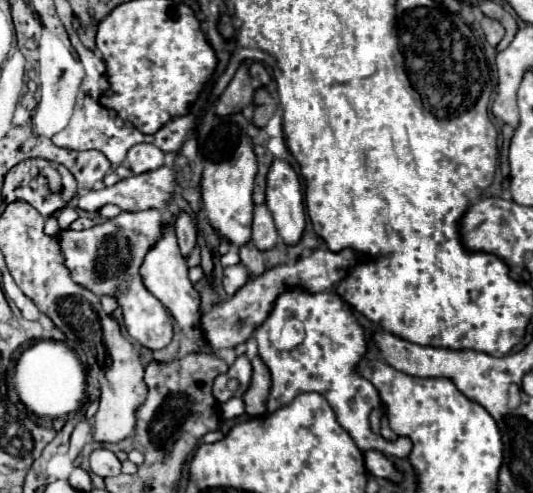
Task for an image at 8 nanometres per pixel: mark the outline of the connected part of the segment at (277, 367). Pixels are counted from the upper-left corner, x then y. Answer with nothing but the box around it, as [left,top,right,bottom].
[255,288,411,458]

